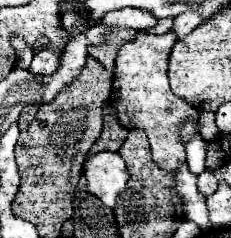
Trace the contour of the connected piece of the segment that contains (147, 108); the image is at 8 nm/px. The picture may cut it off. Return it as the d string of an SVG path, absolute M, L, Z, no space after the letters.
M138 31L136 37L124 43L116 55L114 83L110 105L116 109L116 119L124 129L144 129L150 139L152 161L164 169L174 171L186 159L186 149L180 139L180 125L186 119L196 119L198 111L184 99L176 97L168 85L168 55L178 41L176 33L152 35Z

